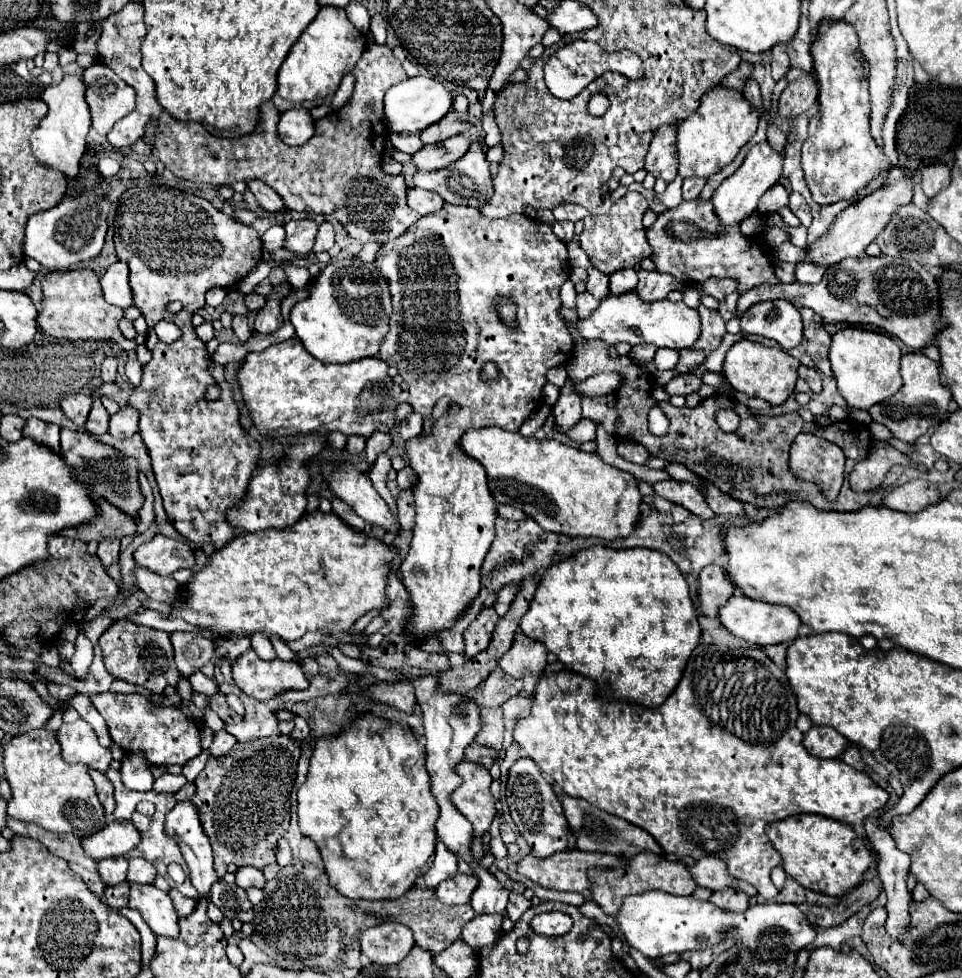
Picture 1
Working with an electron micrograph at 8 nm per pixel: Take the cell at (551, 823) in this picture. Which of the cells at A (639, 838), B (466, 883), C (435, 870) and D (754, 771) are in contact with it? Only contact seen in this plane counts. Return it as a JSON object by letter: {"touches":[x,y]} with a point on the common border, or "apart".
{"A":{"touches":[570,830]},"B":"apart","C":"apart","D":{"touches":[536,765]}}

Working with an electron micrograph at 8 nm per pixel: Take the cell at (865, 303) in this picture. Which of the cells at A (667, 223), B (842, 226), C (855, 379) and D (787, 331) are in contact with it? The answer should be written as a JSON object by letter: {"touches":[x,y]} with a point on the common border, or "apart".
{"A":{"touches":[750,288]},"B":{"touches":[845,258]},"C":{"touches":[886,333]},"D":{"touches":[752,305]}}

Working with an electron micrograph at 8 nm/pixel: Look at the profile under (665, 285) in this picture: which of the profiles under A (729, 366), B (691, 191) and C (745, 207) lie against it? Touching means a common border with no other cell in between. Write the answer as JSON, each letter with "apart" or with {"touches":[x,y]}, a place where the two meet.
{"A":"apart","B":"apart","C":"apart"}

